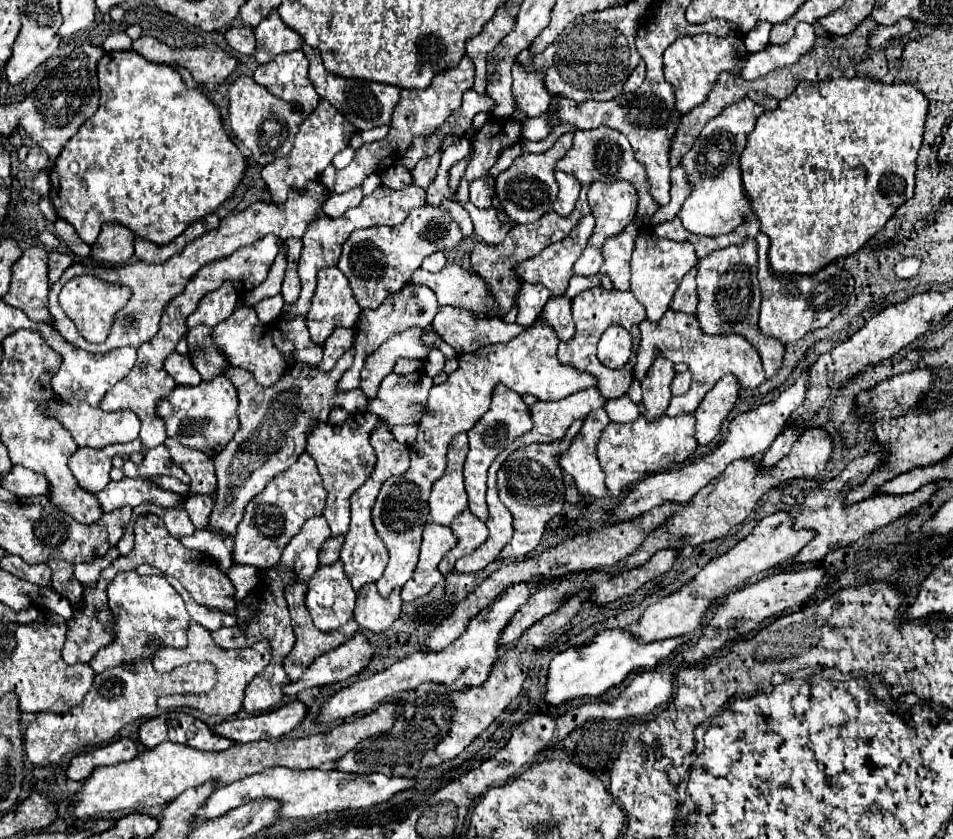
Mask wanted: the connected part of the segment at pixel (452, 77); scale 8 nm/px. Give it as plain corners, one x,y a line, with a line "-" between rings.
463,56
463,60
455,66
449,68
441,74
435,76
437,82
431,82
427,90
401,90
401,100
395,106
393,112
393,120
391,120
391,130
389,134
373,144
365,144
357,150
353,162
343,168
337,170
337,178
335,178
335,192
347,192
355,186
361,186
363,180
371,174
383,174
385,168
393,166
397,160
401,160
401,156
407,152
407,146
411,146
411,142
415,138
423,138
431,132
435,132
439,126
443,126
443,122
447,120
447,116
455,110
459,110
461,106
461,96
473,88
473,62
471,58

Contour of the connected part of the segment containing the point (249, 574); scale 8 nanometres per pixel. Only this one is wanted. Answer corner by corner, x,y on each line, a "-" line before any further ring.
233,564
229,574
231,574
229,580
237,588
237,594
235,594
237,604
241,604
241,600
257,586
257,582
259,582
259,570
253,568
253,566
237,566
237,564

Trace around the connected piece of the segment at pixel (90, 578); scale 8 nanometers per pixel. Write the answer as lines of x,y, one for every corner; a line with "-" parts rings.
111,548
111,550
107,550
107,554
103,554
103,558
95,558
95,562
75,564
75,578
77,578
83,586
95,586
101,570
103,570
105,566
109,566
117,556
119,556
117,548

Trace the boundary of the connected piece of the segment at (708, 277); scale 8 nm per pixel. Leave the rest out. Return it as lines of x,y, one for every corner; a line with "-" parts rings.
747,238
739,246
727,246
723,250
711,252
707,258
703,258
697,264
697,320
699,328
709,336
719,334
739,334
745,336
759,352
765,378
773,378
783,362
783,350
785,346
781,342
775,342
775,338
763,336
757,318
759,318
759,302
761,302
761,290
757,282
757,242
753,238

